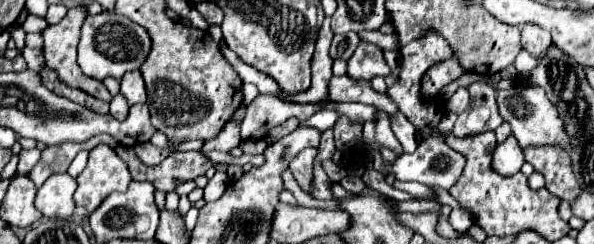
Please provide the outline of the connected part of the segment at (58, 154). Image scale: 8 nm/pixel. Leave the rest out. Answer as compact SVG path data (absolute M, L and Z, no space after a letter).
M100 134L92 137L84 143L63 143L63 145L53 145L43 149L41 161L33 167L33 171L29 173L29 179L41 187L45 183L47 177L51 177L53 173L63 173L67 171L67 167L71 165L73 157L81 150L90 151L99 144L107 144L115 148L118 142L107 134Z

